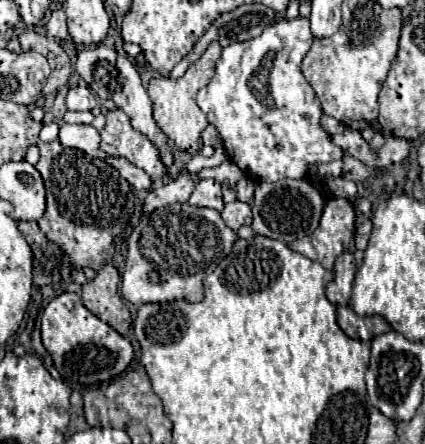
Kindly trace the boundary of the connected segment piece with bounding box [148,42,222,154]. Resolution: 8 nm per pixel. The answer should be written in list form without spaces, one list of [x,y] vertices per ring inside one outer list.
[[[212,42],[208,46],[208,50],[202,54],[202,58],[198,62],[194,62],[182,78],[178,78],[178,80],[152,78],[150,84],[148,84],[148,94],[154,102],[154,120],[156,120],[156,124],[176,144],[176,148],[186,150],[190,154],[196,154],[200,150],[200,134],[208,126],[208,120],[206,120],[204,112],[196,104],[196,94],[202,86],[206,86],[212,80],[216,60],[220,58],[220,52],[222,52],[222,46]]]

